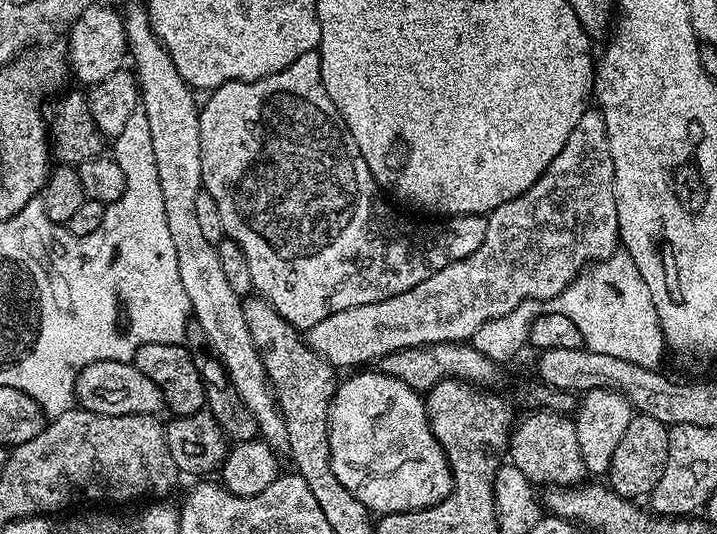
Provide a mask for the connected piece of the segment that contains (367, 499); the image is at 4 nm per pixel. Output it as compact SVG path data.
M360 370L349 375L352 376L349 380L341 379L328 411L330 462L338 482L372 514L417 512L441 504L452 492L452 467L428 425L425 397L398 378L379 370L368 371L372 370Z

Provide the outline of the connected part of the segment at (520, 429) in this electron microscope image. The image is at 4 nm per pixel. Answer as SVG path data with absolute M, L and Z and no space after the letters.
M536 410L533 413L533 416L526 417L521 424L519 421L509 435L507 455L510 457L510 463L518 466L518 470L522 470L522 474L526 474L526 478L534 486L544 484L543 486L553 488L571 488L579 485L585 479L586 471L575 434L575 419L547 410Z

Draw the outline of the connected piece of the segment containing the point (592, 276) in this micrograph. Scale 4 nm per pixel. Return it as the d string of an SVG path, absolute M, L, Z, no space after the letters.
M617 250L606 260L589 264L562 294L550 301L550 308L558 314L566 314L566 318L578 326L584 347L591 352L610 354L610 358L622 358L643 368L661 367L666 345L658 314L650 290L646 290L646 282L642 282L642 274L638 274L638 266L634 266L634 258L630 258L628 252Z

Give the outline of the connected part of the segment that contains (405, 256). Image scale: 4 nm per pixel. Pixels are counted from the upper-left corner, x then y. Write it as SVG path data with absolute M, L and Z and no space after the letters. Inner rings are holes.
M319 51L302 54L302 58L290 62L290 66L286 66L282 70L278 70L269 76L263 76L257 80L231 80L230 82L226 82L221 88L211 89L211 91L207 93L207 96L208 101L206 101L205 104L203 101L202 107L200 108L203 191L208 192L208 194L214 198L216 206L218 206L225 237L227 237L229 241L232 239L233 242L244 251L244 264L248 267L248 276L252 279L253 286L260 291L257 293L272 305L272 309L275 310L287 324L292 324L296 329L307 330L313 328L318 322L322 322L322 318L330 318L330 314L338 314L338 310L350 310L350 306L366 306L370 302L382 302L386 298L394 298L394 294L402 294L406 290L418 286L418 282L426 282L426 278L430 278L430 274L438 274L438 270L442 270L446 266L450 266L470 254L474 254L474 250L478 250L478 246L482 246L482 238L486 238L486 226L488 225L487 219L485 219L484 216L450 216L441 219L439 222L432 222L436 224L419 224L416 220L403 220L403 218L383 200L385 197L382 195L382 189L380 185L376 183L376 176L370 170L370 166L366 166L366 158L362 158L362 150L358 150L358 142L354 142L354 138L350 134L350 130L346 126L342 114L338 114L338 106L334 106L334 102L330 102L330 94L326 94L326 86L322 82Z

